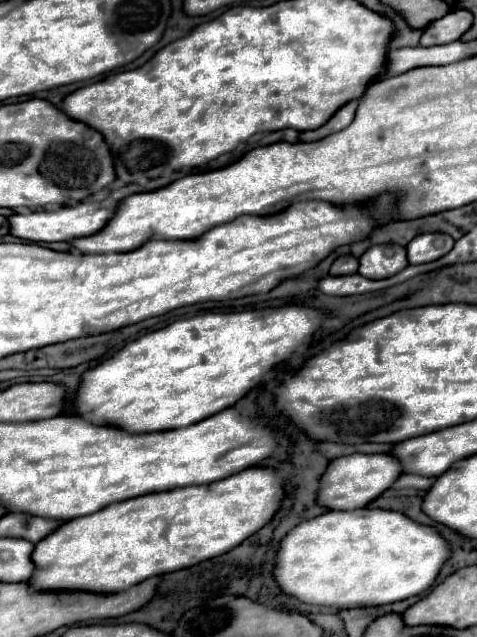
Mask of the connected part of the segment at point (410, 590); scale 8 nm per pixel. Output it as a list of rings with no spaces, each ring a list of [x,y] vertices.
[[[330,510],[294,526],[276,554],[280,590],[314,606],[384,606],[422,594],[432,586],[450,556],[446,540],[434,528],[416,524],[392,510]]]

